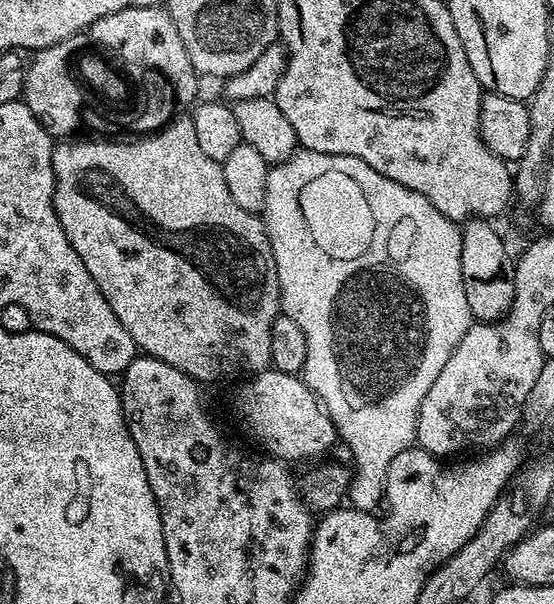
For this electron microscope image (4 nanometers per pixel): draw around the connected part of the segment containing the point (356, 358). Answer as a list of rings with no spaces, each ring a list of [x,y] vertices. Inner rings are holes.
[[[303,148],[297,149],[292,157],[275,163],[269,169],[262,217],[274,252],[274,264],[278,268],[280,309],[283,314],[290,316],[290,320],[294,320],[294,324],[298,324],[298,328],[302,328],[306,336],[306,364],[302,371],[304,383],[319,398],[320,405],[330,416],[339,441],[345,442],[352,453],[350,462],[354,467],[354,477],[352,487],[348,490],[347,501],[357,510],[375,511],[375,506],[379,502],[381,505],[386,498],[390,460],[394,460],[398,452],[409,449],[416,441],[418,412],[422,400],[426,400],[426,392],[430,392],[430,384],[438,380],[438,372],[442,372],[446,360],[450,360],[450,352],[458,348],[462,336],[466,336],[466,332],[474,325],[470,304],[466,304],[462,280],[461,227],[442,216],[442,212],[438,212],[438,208],[434,208],[434,204],[430,204],[426,196],[374,172],[370,164],[354,156],[323,154]]]

